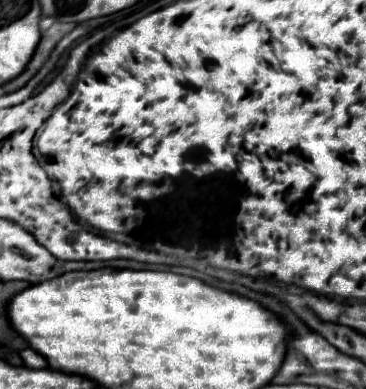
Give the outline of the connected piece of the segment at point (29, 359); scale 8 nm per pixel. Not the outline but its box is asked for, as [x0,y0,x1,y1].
[20,349,46,369]

